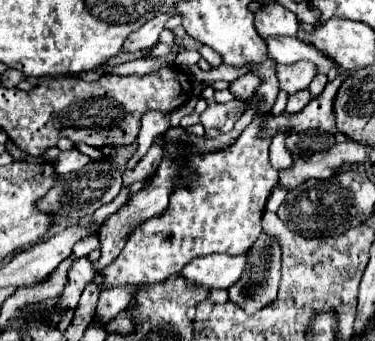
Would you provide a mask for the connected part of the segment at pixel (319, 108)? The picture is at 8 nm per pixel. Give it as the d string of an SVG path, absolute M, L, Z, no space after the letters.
M340 74L334 82L328 82L324 92L310 100L310 104L304 108L304 112L298 112L294 116L290 114L282 114L282 116L272 116L268 114L266 122L264 122L264 136L274 136L276 130L294 130L294 132L304 132L304 130L326 130L338 136L338 142L344 140L344 136L336 130L334 126L334 114L332 114L332 100L336 96L336 90L340 88L344 76Z

